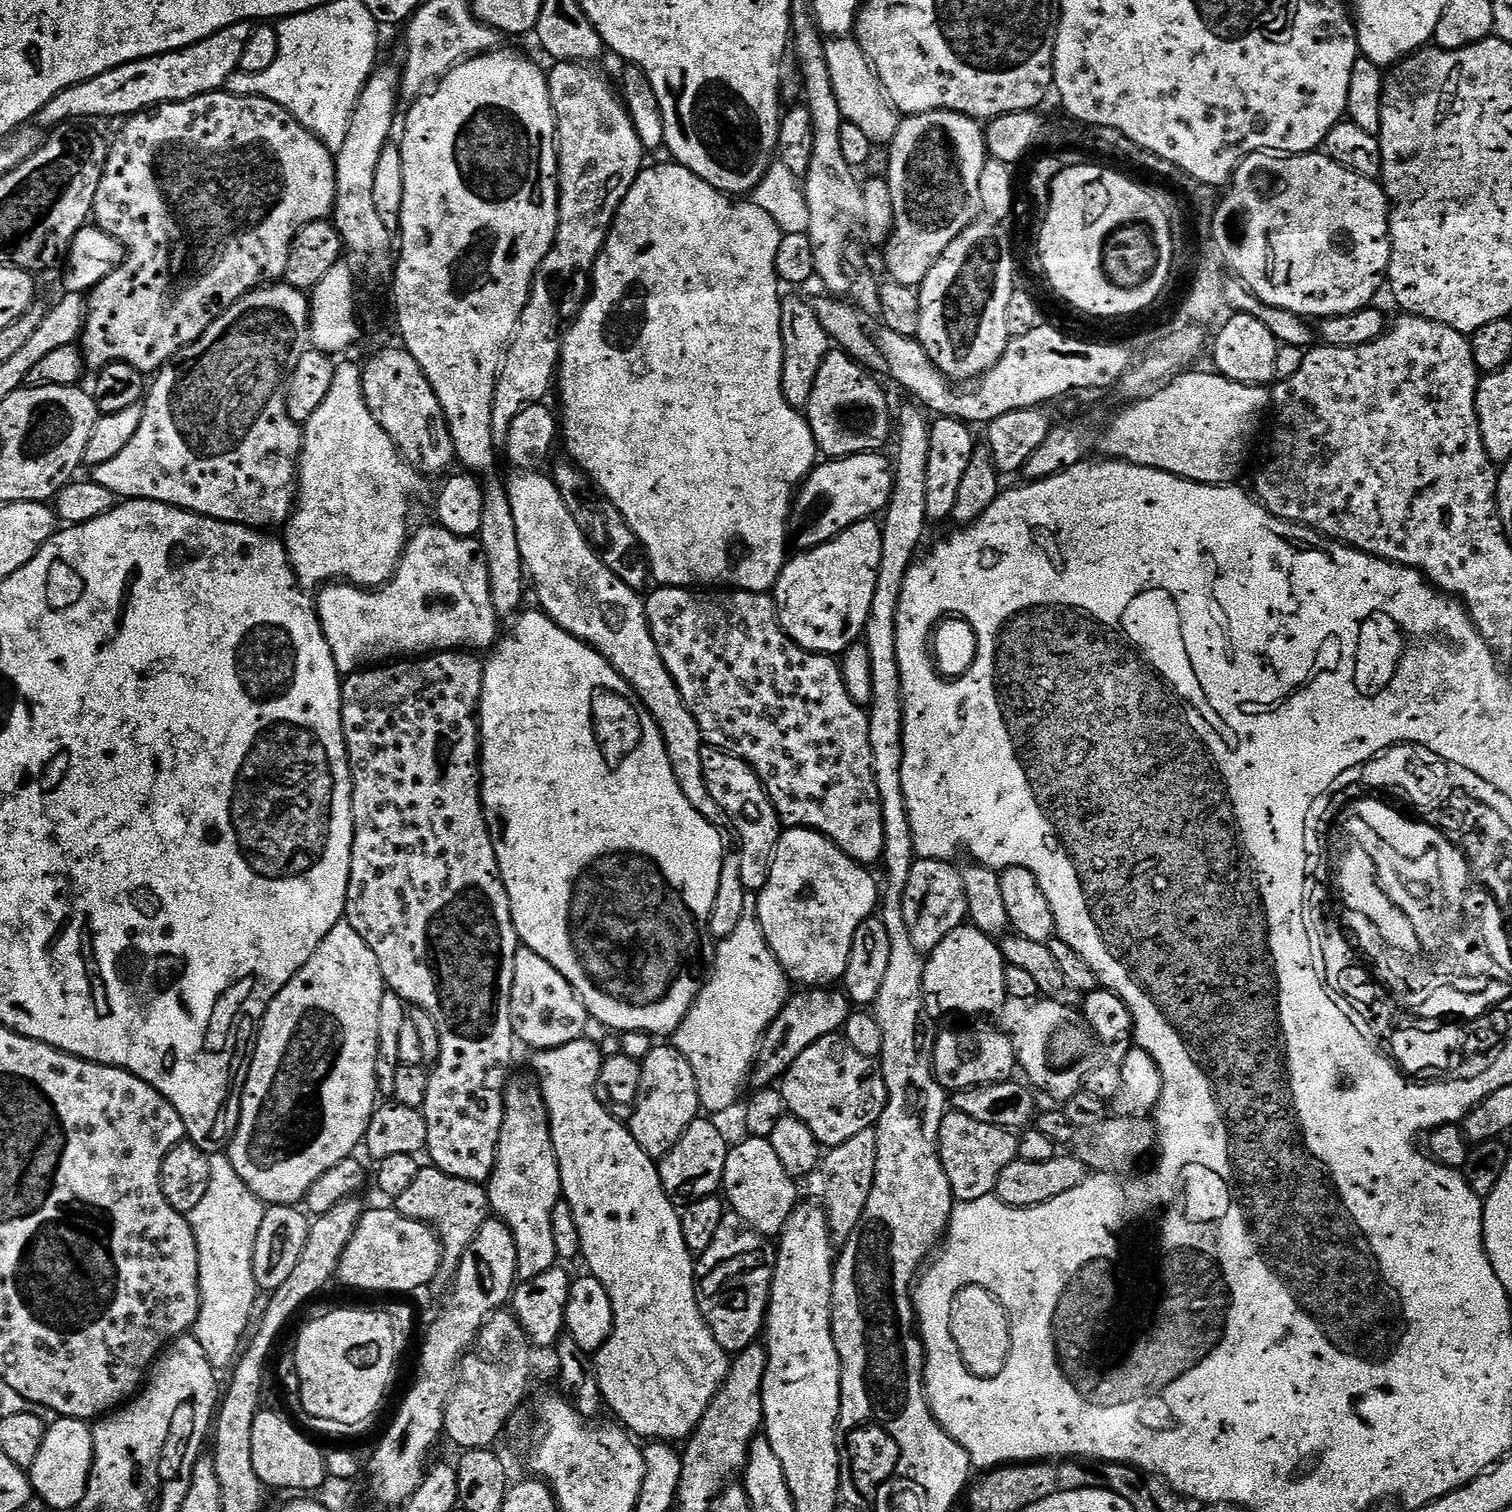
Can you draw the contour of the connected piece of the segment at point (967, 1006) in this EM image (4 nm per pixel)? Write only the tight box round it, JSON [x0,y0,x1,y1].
[924,926,1006,1016]

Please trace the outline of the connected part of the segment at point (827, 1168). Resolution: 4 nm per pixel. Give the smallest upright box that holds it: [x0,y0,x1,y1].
[818,1127,878,1245]

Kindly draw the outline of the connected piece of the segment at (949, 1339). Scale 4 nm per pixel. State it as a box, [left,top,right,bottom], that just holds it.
[942,1284,1014,1379]

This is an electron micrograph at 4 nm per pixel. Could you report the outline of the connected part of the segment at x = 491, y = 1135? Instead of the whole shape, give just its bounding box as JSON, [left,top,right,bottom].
[340,650,518,1184]

